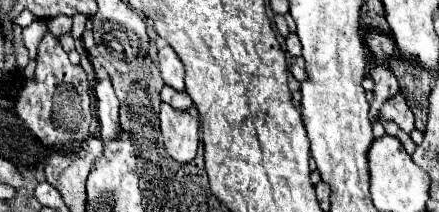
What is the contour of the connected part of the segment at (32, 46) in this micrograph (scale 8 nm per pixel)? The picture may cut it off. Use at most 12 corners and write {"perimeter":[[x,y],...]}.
{"perimeter":[[34,20],[22,30],[22,42],[30,60],[46,34],[46,22]]}

